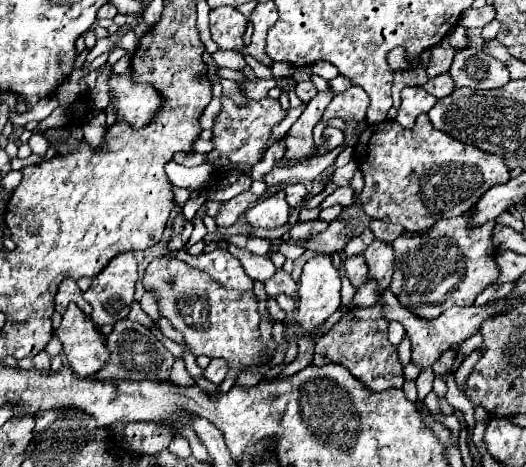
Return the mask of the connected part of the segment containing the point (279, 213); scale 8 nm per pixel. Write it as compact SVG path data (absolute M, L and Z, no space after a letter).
M280 190L280 192L272 194L272 196L266 196L260 202L256 202L244 214L244 218L254 228L272 230L272 228L278 228L278 226L288 222L288 208L290 206L284 200L284 190Z

